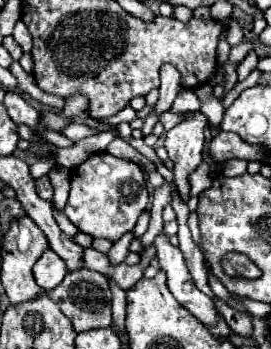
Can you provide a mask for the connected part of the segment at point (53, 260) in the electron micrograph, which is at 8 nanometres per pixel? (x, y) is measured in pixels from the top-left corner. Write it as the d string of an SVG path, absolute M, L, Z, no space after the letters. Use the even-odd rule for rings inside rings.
M54 252L42 254L38 258L38 262L34 264L34 278L36 278L36 282L40 282L40 284L46 286L46 292L52 290L52 288L56 288L62 282L62 278L64 278L66 272L68 272L66 264Z

